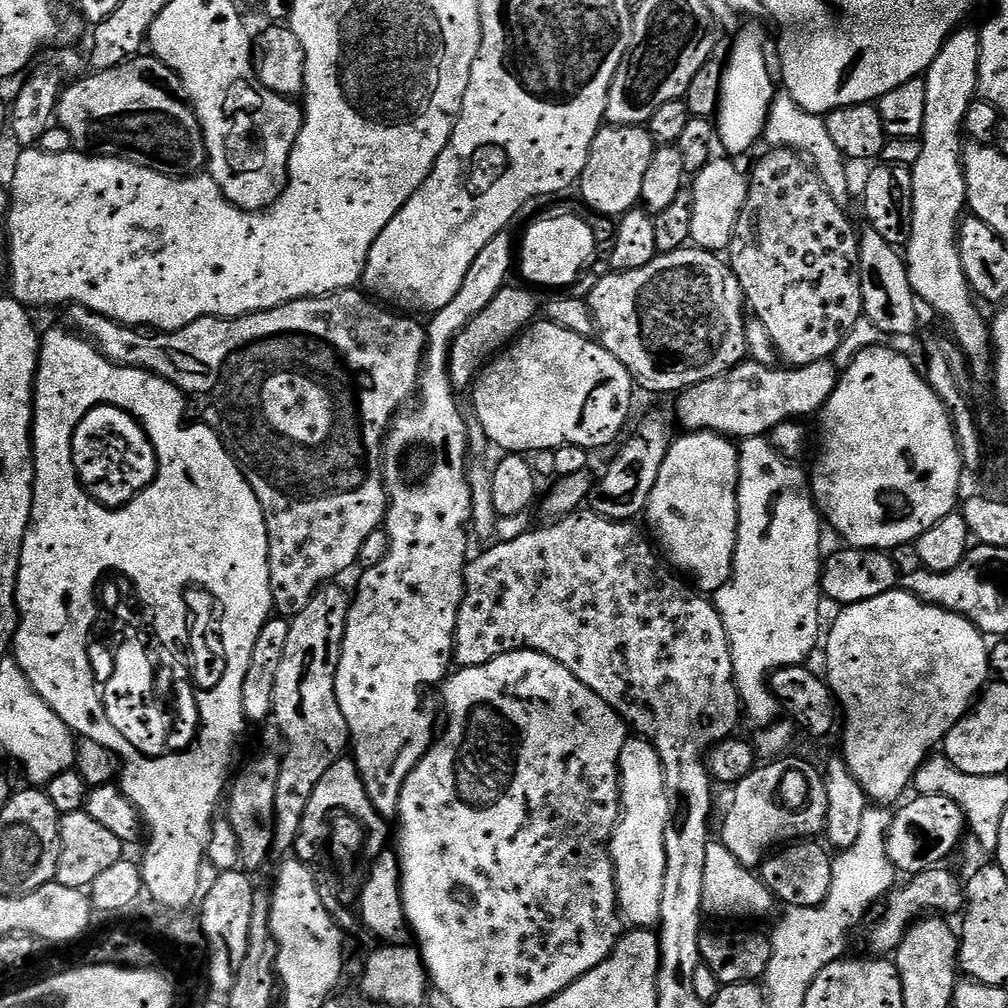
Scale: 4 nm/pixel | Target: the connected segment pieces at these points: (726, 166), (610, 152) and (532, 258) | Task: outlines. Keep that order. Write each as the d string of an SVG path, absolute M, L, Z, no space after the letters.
M713 158L701 172L695 173L692 193L692 223L691 243L708 252L723 253L730 246L732 235L736 229L738 218L742 214L742 206L748 197L748 176L735 168L728 158Z
M638 124L601 127L590 146L590 154L586 158L586 170L582 170L578 181L580 196L588 203L587 207L591 211L599 212L601 216L613 218L619 218L624 213L633 211L640 204L642 181L657 147L647 127Z
M577 214L577 216L552 216L549 220L536 220L533 222L532 225L529 226L528 229L524 232L524 245L519 245L518 248L518 272L520 268L520 272L522 275L525 276L526 279L529 280L527 283L529 285L532 284L541 284L544 288L560 288L556 290L564 290L567 284L572 284L575 282L576 279L580 276L580 271L584 268L584 263L587 262L588 259L592 256L592 251L597 251L598 245L596 243L596 239L594 238L594 234L590 234L590 226L586 226L586 222L584 221L583 215Z

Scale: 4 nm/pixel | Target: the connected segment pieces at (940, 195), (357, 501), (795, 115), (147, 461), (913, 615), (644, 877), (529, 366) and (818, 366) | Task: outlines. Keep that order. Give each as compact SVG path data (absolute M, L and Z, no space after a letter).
M968 27L957 28L948 37L942 50L938 50L938 58L934 58L934 62L922 77L926 86L926 122L922 122L922 130L918 137L918 151L915 153L910 169L914 210L910 238L906 245L906 263L910 274L910 286L916 291L917 297L923 303L925 300L938 315L944 316L949 330L952 331L951 339L963 350L973 377L980 378L987 372L989 375L994 368L992 334L986 316L984 320L983 314L976 309L977 301L974 299L971 286L966 282L966 274L962 270L962 258L958 254L956 245L958 229L968 202L962 155L966 147L966 140L962 135L964 119L966 110L970 110L970 106L977 99L980 87L980 34L975 27L973 29Z
M356 288L332 292L329 296L287 300L274 310L249 312L247 316L233 316L231 318L203 316L190 322L190 326L180 328L176 332L148 334L152 336L139 336L136 333L139 331L135 327L117 324L110 317L98 314L84 304L73 303L67 312L69 320L67 323L79 335L91 340L106 359L114 361L115 364L121 364L123 368L144 368L156 376L172 381L181 392L189 397L197 396L200 399L200 404L204 407L203 423L220 435L220 441L228 449L228 453L236 458L237 466L250 482L250 486L262 506L262 514L266 518L266 534L268 535L272 607L277 617L291 618L302 610L306 610L306 606L312 600L315 592L329 582L335 581L338 578L335 576L342 575L351 564L355 565L359 561L362 542L366 542L366 538L370 538L370 534L381 531L384 518L388 515L388 495L384 489L382 471L384 437L388 435L388 430L392 427L394 414L399 413L409 403L407 400L411 396L417 395L420 386L420 374L424 367L424 350L428 346L428 334L425 325L416 321L419 319L408 314L401 314L396 310L389 310L387 307L373 302L363 291Z
M777 95L772 102L771 110L768 111L763 139L769 140L772 148L790 148L793 152L799 152L801 156L810 161L816 176L824 183L825 190L836 200L847 201L849 165L844 155L838 150L838 146L834 146L830 138L830 130L826 130L824 125L824 117L802 110L802 106L798 106L798 102L794 102L792 96Z
M96 407L75 428L71 444L80 483L107 508L121 508L142 489L152 484L157 474L157 454L148 435L132 415L117 407Z
M899 591L887 592L886 594L878 594L878 598L870 598L866 602L858 602L857 604L849 604L847 606L841 607L839 611L837 611L840 613L837 614L836 621L834 621L832 624L832 629L830 629L829 632L827 629L826 632L826 640L828 636L828 673L826 673L826 679L828 681L828 685L830 685L830 687L832 688L832 692L836 696L839 707L842 709L842 728L844 724L844 752L842 752L842 758L846 762L846 766L850 770L850 774L852 774L856 781L859 782L865 795L868 796L869 801L875 802L877 805L880 806L892 806L892 803L894 803L895 800L898 799L904 791L909 791L910 785L913 783L917 770L919 770L919 768L924 764L924 761L929 756L933 755L933 753L935 753L937 749L939 749L941 745L943 745L944 739L953 730L955 724L965 715L967 715L969 709L972 708L974 704L976 704L978 697L985 691L986 685L989 683L990 680L990 669L988 666L988 650L990 644L989 641L986 639L984 633L979 632L979 630L977 630L977 628L972 625L972 623L969 622L964 616L959 616L958 614L954 614L950 610L939 608L938 606L934 606L933 604L924 604L923 602L915 598L903 598L904 600L900 600L900 596L901 593Z
M629 738L620 755L620 802L622 815L610 841L618 908L633 929L648 930L660 923L662 878L666 878L668 799L662 762L643 738Z
M544 318L525 328L512 341L507 350L501 352L499 356L495 357L485 367L484 371L480 373L478 379L475 381L474 387L471 389L470 397L473 400L474 409L478 412L478 422L481 423L484 431L488 435L489 441L495 447L497 444L498 447L505 448L503 451L508 454L529 454L528 452L545 452L545 454L548 454L555 449L561 448L564 444L582 446L589 450L604 448L607 444L612 443L615 445L621 439L620 431L627 426L628 415L632 412L632 392L634 393L633 378L626 370L626 366L622 366L622 362L618 362L618 358L614 358L614 354L607 352L595 339L587 336L579 336L570 330L562 330L562 326L551 324L547 318Z
M831 359L801 368L767 368L745 362L679 393L676 416L685 433L717 432L720 436L740 440L748 440L751 436L767 437L780 424L803 421L803 416L815 417L831 398L837 379L838 369Z

